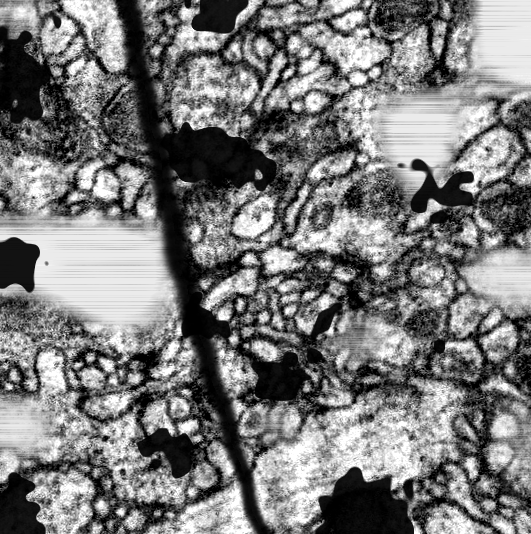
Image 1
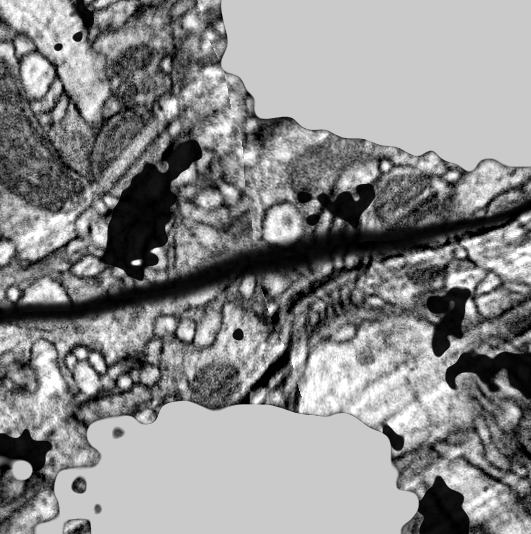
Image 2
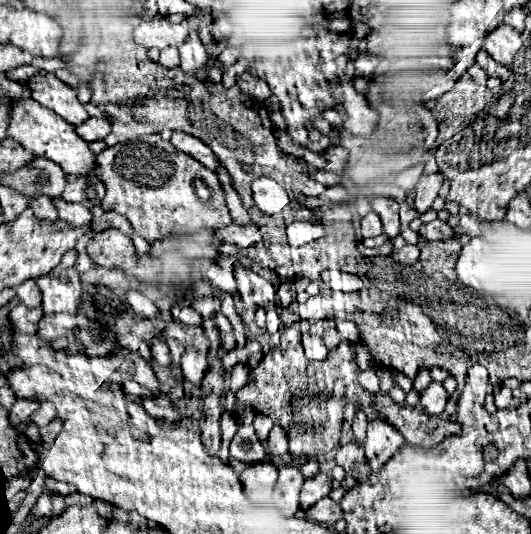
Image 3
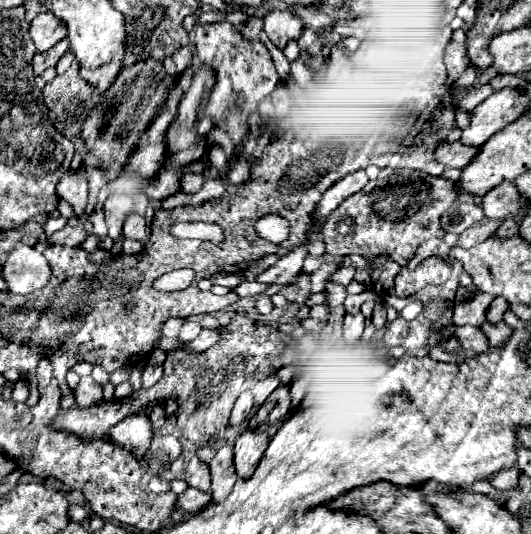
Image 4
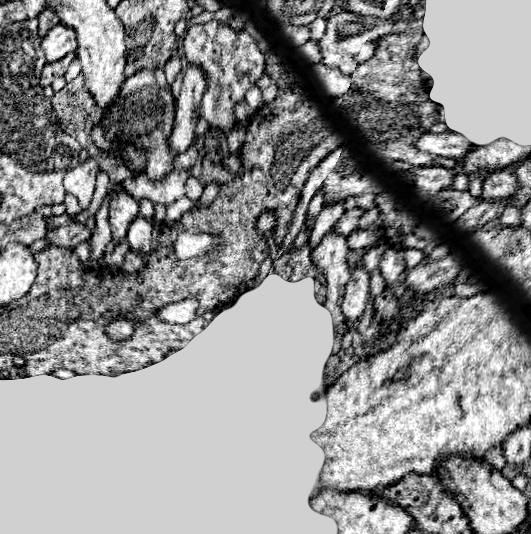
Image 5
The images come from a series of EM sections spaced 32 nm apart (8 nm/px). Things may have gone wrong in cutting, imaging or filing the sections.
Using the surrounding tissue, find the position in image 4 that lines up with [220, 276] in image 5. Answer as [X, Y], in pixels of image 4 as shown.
[216, 255]

